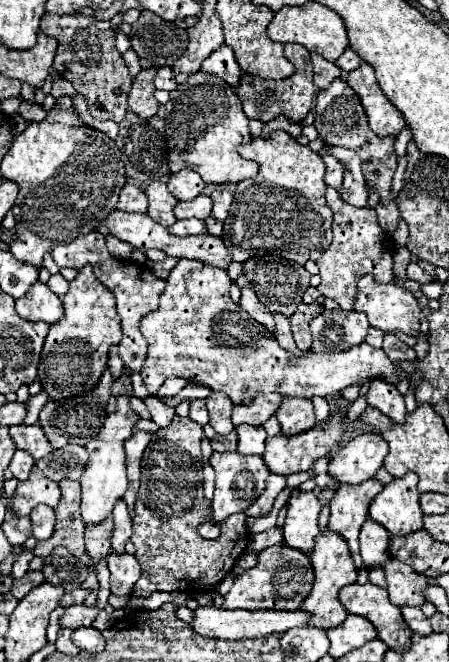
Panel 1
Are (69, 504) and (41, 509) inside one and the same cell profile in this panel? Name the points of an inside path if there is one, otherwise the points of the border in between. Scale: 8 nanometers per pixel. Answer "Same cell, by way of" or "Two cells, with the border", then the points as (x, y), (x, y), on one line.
Two cells, with the border (38, 541), (48, 540), (48, 538), (50, 538), (50, 536), (52, 536), (52, 534), (54, 533), (56, 525), (56, 515), (54, 509)

